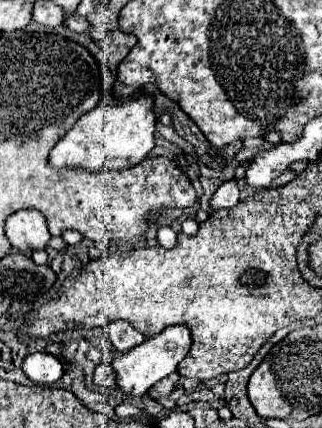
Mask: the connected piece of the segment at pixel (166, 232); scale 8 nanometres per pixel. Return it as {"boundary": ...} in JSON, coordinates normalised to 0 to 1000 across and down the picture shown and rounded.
{"boundary":[[[500,528],[488,542],[488,561],[506,579],[537,579],[550,570],[550,542],[525,528]]]}

